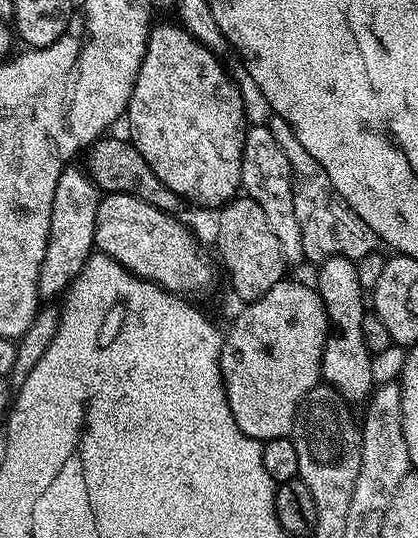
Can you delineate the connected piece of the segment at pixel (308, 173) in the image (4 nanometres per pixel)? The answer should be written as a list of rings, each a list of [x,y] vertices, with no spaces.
[[[272,114],[270,116],[269,126],[273,137],[277,137],[277,145],[281,145],[285,157],[289,157],[291,173],[295,180],[293,185],[293,210],[297,213],[297,225],[301,225],[301,249],[303,258],[309,264],[318,265],[334,255],[344,255],[345,258],[352,261],[358,261],[365,257],[370,251],[376,250],[377,240],[373,229],[357,217],[353,208],[345,202],[335,191],[335,186],[329,181],[325,169],[297,141],[297,133],[281,118],[280,115]]]

